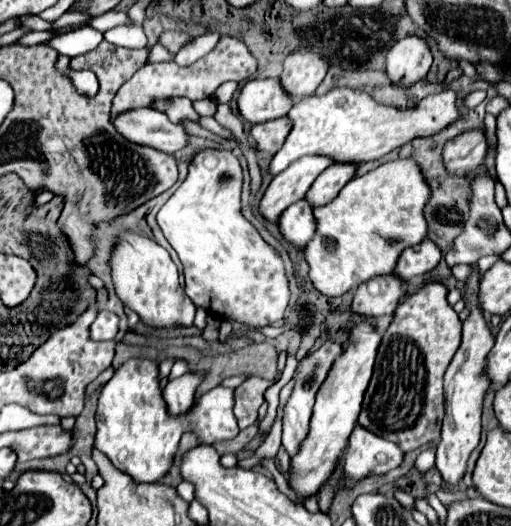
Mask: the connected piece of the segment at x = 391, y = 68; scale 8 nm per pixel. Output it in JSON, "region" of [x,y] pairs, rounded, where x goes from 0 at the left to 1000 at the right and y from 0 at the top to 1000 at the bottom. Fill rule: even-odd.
{"region":[[[818,67],[783,74],[755,108],[755,143],[767,158],[798,165],[834,146],[845,124],[845,101],[838,82]]]}

